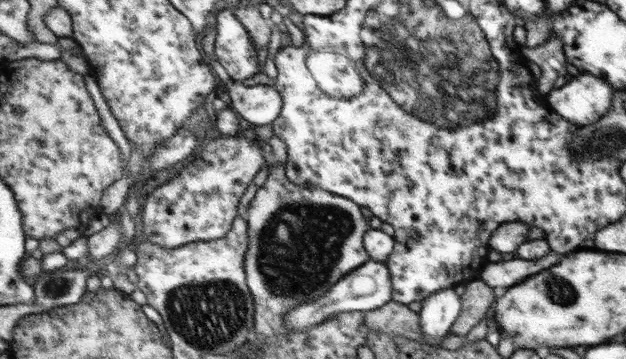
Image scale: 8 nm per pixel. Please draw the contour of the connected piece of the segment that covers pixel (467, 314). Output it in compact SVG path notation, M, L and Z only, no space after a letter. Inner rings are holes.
M480 279L474 282L469 281L464 286L466 291L462 296L462 313L451 328L451 333L462 336L465 336L486 318L488 309L494 306L496 299L494 289L488 287Z

